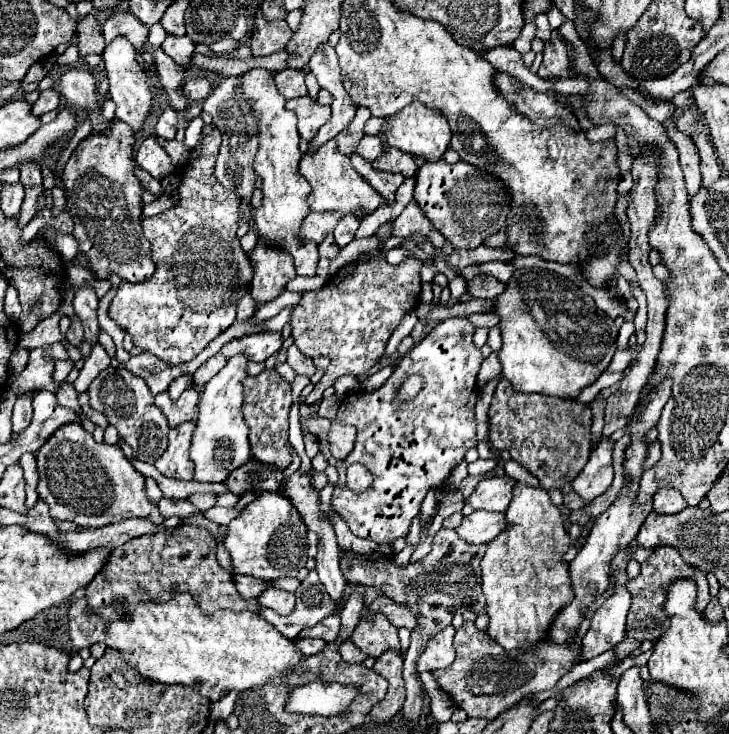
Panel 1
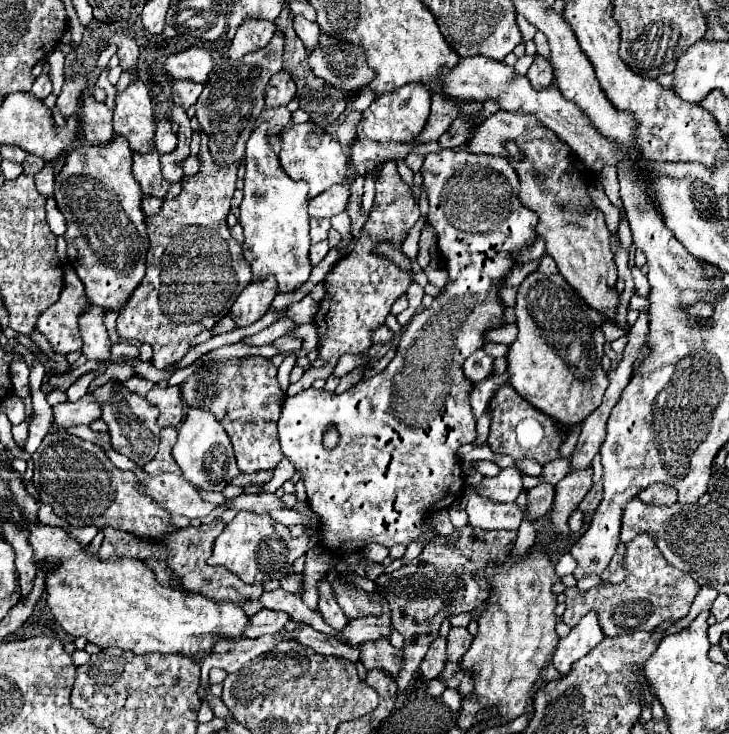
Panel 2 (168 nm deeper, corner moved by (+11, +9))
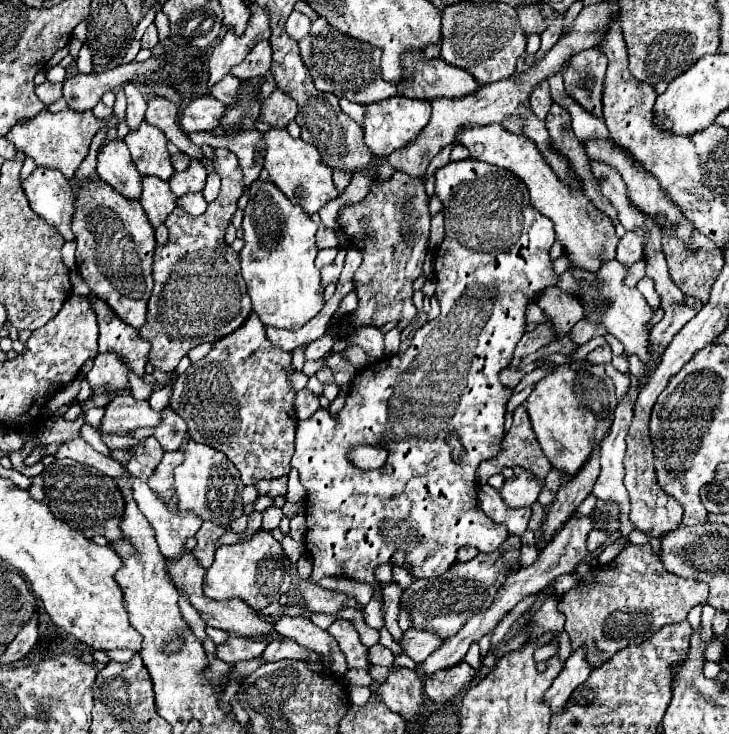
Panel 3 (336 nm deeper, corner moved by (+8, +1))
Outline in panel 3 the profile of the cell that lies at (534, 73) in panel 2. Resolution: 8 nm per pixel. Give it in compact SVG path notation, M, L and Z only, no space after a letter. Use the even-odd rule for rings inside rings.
M542 81L534 87L532 95L530 95L530 107L536 113L536 117L540 117L542 121L546 119L546 113L550 111L552 99L550 99L550 89L548 89L548 81Z

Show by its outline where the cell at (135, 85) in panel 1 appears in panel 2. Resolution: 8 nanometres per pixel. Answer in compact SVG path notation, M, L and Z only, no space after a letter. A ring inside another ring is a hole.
M137 79L125 91L115 93L113 129L127 137L133 151L147 153L153 145L155 119L147 87Z

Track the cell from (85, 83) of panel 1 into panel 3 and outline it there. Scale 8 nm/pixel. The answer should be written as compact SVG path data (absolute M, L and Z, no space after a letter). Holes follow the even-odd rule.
M114 139L100 151L98 177L102 181L108 181L108 185L112 185L112 189L122 193L122 197L128 197L132 201L140 199L142 177L134 165L124 141Z

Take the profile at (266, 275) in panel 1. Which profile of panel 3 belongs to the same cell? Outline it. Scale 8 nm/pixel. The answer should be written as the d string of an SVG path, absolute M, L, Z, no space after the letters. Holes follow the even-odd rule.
M252 313L252 315L248 317L248 321L246 321L240 329L236 329L236 333L230 333L228 337L222 337L220 341L216 341L206 357L202 357L200 361L192 363L182 375L178 375L178 379L176 379L174 385L172 385L170 407L172 407L172 411L176 411L176 413L186 421L186 425L188 425L188 435L190 435L192 441L202 441L204 445L212 445L212 449L224 453L224 455L236 465L236 469L240 471L242 483L244 483L244 485L256 485L260 479L282 477L282 475L288 475L290 469L292 469L292 467L290 467L290 459L292 459L292 453L294 453L294 435L296 435L296 421L298 421L296 409L294 409L296 391L294 391L294 387L292 387L290 381L288 381L288 377L290 377L292 371L294 371L294 367L292 367L292 357L290 357L290 353L282 351L280 347L272 345L272 343L266 339L266 327L264 327L262 321L256 317L256 313Z

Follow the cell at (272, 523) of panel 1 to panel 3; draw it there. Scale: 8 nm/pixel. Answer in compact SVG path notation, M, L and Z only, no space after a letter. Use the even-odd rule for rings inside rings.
M258 531L252 541L230 547L222 545L216 549L214 563L204 579L204 593L206 597L216 601L238 597L246 601L254 611L260 611L270 603L276 603L280 595L288 591L292 583L292 575L294 575L294 565L284 555L280 543L272 537L270 531Z

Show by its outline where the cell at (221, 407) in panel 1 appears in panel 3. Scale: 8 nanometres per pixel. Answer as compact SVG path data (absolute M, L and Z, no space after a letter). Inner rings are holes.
M188 441L184 449L184 463L174 469L174 489L178 495L178 509L180 511L192 511L202 521L212 521L216 525L222 525L230 529L230 523L234 519L240 519L244 515L244 505L242 505L242 489L244 483L240 481L238 469L224 457L224 453L218 453L216 449Z

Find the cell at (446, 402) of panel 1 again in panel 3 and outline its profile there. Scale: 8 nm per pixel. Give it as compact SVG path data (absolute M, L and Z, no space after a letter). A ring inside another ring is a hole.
M476 159L448 163L436 171L436 195L444 203L446 217L446 237L436 251L434 269L434 297L442 307L440 319L422 325L404 353L380 359L358 371L338 419L326 409L318 409L310 419L298 421L296 427L292 467L298 469L300 481L308 491L306 549L312 557L312 579L346 577L370 583L380 601L382 587L374 573L382 563L392 565L392 553L396 553L392 545L408 545L410 533L428 533L428 541L420 541L420 545L404 557L404 569L414 579L432 579L446 573L456 561L456 551L464 545L494 551L510 535L504 525L496 525L476 507L476 469L482 461L496 457L502 445L504 413L512 391L500 383L500 371L510 365L514 347L526 333L524 311L544 289L558 283L548 255L554 243L554 225L532 207L526 185L514 173ZM450 433L460 435L466 447L466 457L458 465L452 461L446 445ZM352 445L384 447L388 451L386 465L374 471L354 467L346 459L346 451ZM432 533L436 533L444 545L436 545Z

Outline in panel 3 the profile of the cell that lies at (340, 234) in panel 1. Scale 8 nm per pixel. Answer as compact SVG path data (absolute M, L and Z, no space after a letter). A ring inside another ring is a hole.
M344 249L338 251L336 259L322 269L322 283L324 283L324 285L330 285L330 283L336 283L336 281L338 281L340 271L342 271L342 265L344 265L344 255L346 255Z

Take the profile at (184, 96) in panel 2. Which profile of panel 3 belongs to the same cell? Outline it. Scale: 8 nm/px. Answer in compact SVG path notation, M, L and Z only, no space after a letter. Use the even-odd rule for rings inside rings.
M200 97L192 101L180 115L180 125L186 133L204 133L214 131L224 117L224 103L216 101L214 97Z

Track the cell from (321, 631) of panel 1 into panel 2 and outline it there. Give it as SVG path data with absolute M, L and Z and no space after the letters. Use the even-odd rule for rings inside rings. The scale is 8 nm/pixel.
M385 607L385 613L381 617L361 617L349 621L345 629L337 631L349 645L359 645L363 641L375 641L381 637L387 637L391 633L391 611Z

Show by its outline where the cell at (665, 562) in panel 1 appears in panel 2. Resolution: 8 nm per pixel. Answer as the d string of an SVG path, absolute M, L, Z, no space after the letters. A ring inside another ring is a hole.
M637 535L631 543L627 543L627 555L625 555L625 569L627 577L623 583L609 585L609 587L593 587L587 593L579 593L577 587L565 589L565 613L563 621L569 627L575 627L581 617L585 617L589 611L597 611L599 625L607 637L617 637L625 633L635 631L653 631L659 623L667 619L681 619L689 613L689 607L699 593L699 583L675 569L667 559L661 555L659 547L649 535Z

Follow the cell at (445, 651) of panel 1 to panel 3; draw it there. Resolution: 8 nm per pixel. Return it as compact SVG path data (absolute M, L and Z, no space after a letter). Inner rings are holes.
M462 661L452 669L442 669L432 677L428 677L424 691L434 703L446 703L454 699L474 677L476 671L466 661Z

